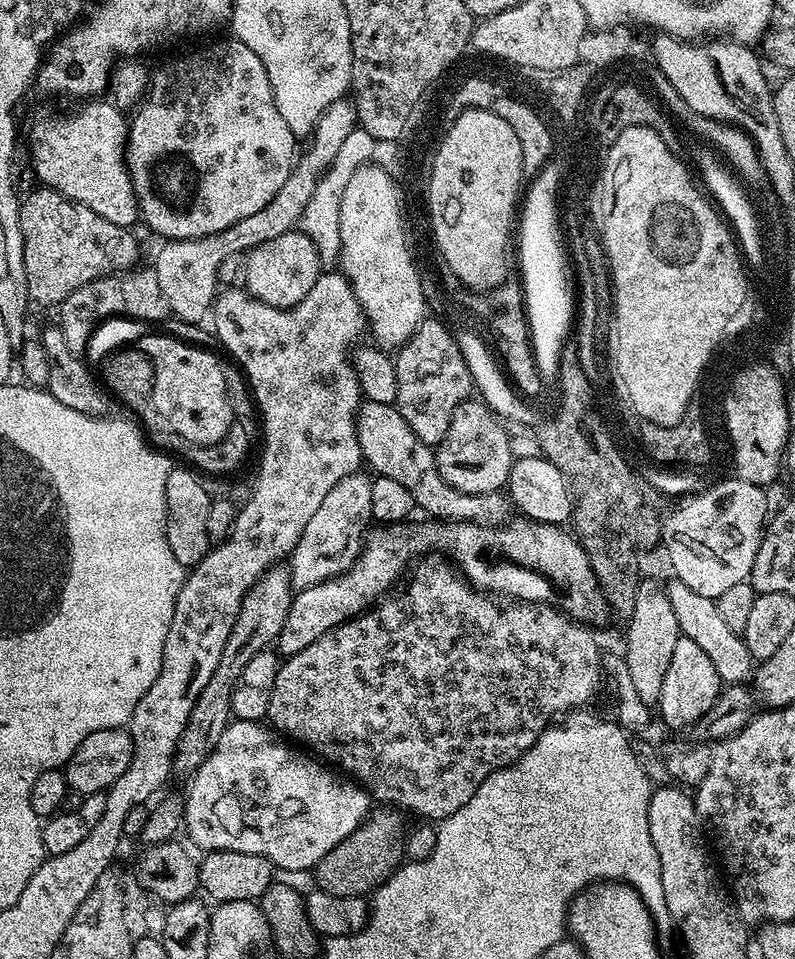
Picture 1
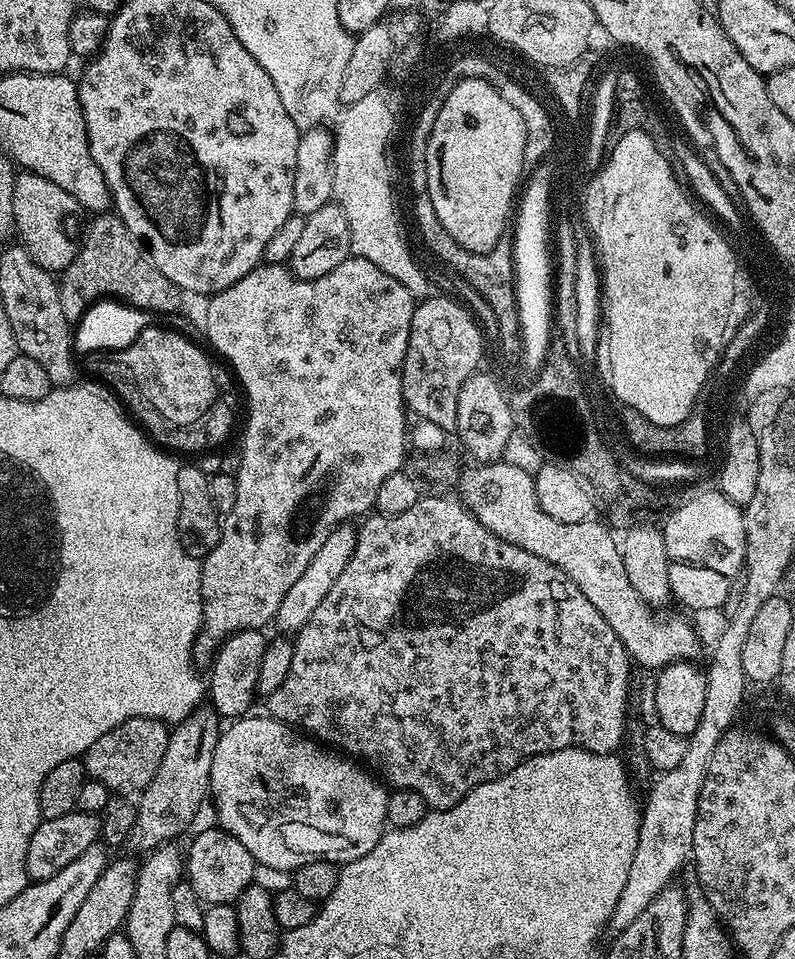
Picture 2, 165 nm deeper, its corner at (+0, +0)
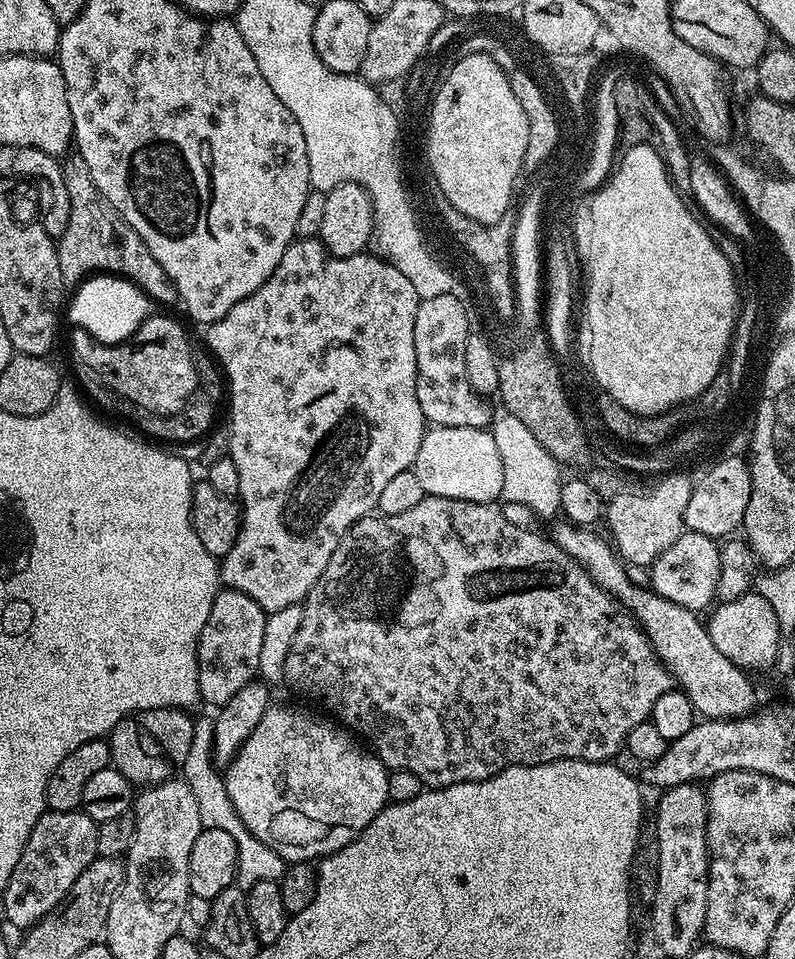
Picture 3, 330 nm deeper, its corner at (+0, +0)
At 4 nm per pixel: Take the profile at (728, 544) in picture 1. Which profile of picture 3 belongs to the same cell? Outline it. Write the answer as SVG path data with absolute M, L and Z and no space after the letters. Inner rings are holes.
M685 530L678 538L678 542L674 542L670 550L663 552L650 565L650 573L652 572L650 587L662 598L683 608L701 610L700 608L706 607L707 609L716 600L719 561L720 544L713 537Z

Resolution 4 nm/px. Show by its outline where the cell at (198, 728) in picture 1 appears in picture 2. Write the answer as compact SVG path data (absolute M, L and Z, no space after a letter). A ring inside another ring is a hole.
M211 706L197 708L169 731L166 755L158 765L158 774L154 774L152 781L138 796L134 830L130 830L126 845L129 853L147 854L163 848L195 822L204 800L206 804L210 796L210 766L214 766L214 746L218 746L221 731L221 717Z

